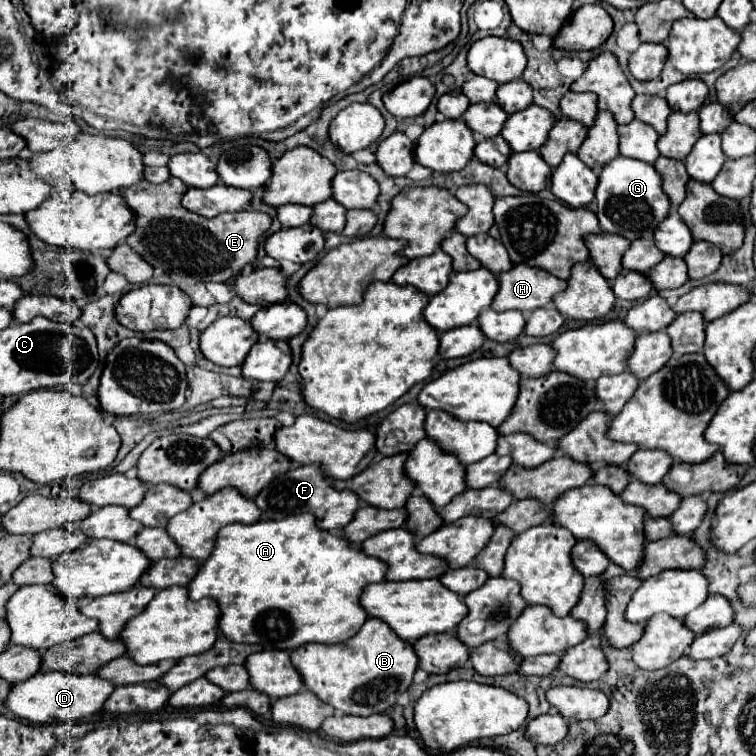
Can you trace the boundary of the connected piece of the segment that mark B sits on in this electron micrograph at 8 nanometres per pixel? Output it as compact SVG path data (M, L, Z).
M368 618L360 632L352 636L346 642L340 644L304 644L296 650L292 650L292 662L296 670L302 674L304 684L322 700L332 704L336 710L342 710L344 714L354 714L354 716L370 716L370 714L380 714L388 710L390 706L396 704L396 698L406 692L412 684L412 676L418 668L418 656L414 652L414 646L410 642L398 640L396 632L388 628L382 620Z

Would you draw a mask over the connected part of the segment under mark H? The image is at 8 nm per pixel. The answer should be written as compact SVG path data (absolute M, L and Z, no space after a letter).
M524 264L512 266L512 270L498 274L500 292L492 302L496 312L520 310L532 312L552 302L552 296L566 288L566 280L548 274L542 268L532 268Z

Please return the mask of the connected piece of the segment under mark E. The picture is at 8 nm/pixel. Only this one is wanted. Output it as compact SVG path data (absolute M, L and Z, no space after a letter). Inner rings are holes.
M168 178L162 184L140 180L132 188L120 188L120 196L136 214L136 230L126 238L126 244L138 252L152 268L164 272L180 272L188 276L200 276L210 282L226 282L240 274L240 270L256 260L258 238L270 228L270 216L264 212L240 210L220 214L216 218L202 218L180 204L186 184L176 178Z

